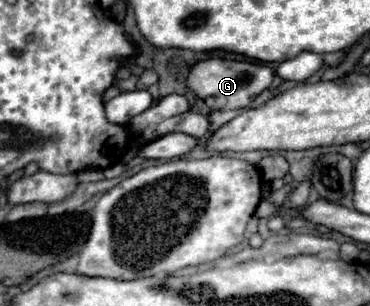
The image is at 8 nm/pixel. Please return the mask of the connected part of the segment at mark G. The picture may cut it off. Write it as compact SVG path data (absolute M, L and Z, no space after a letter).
M208 59L196 63L190 71L188 85L190 89L206 101L210 109L238 109L248 107L254 97L266 91L274 81L274 71L264 63L250 63L250 61L232 61L232 59Z

